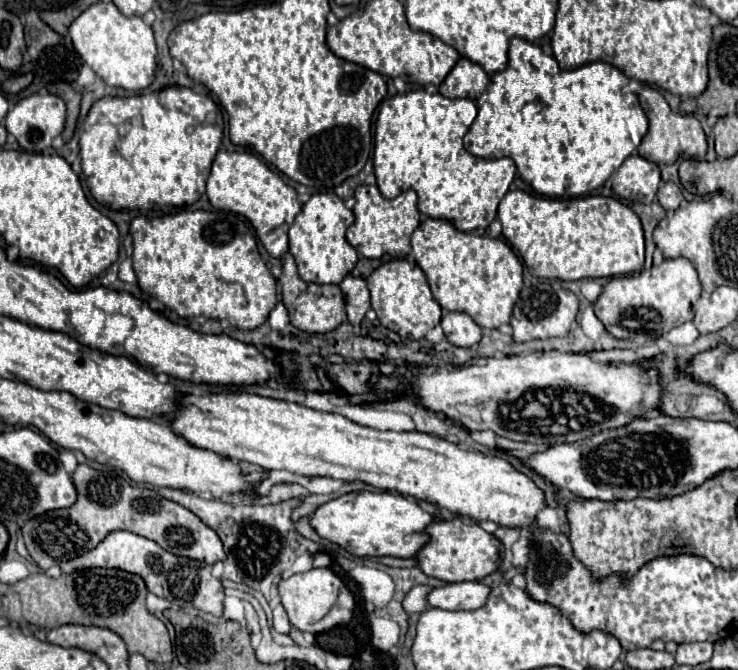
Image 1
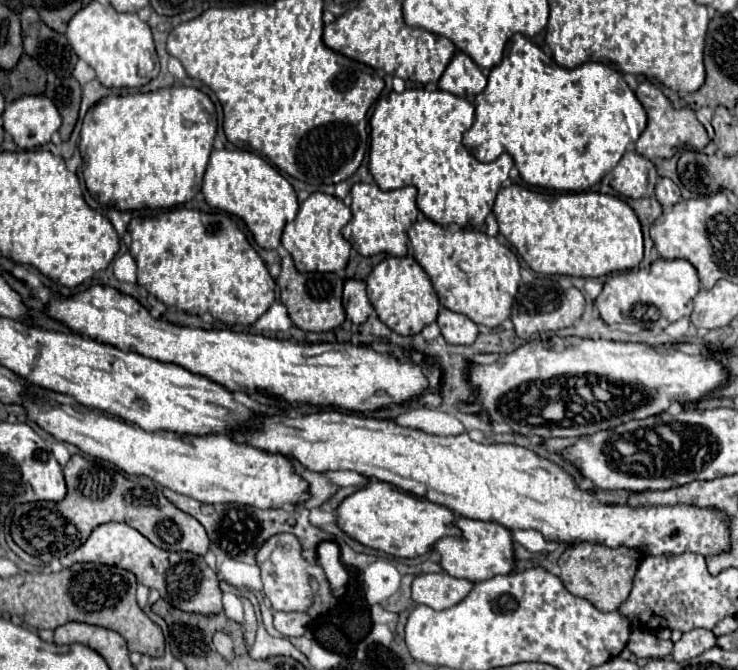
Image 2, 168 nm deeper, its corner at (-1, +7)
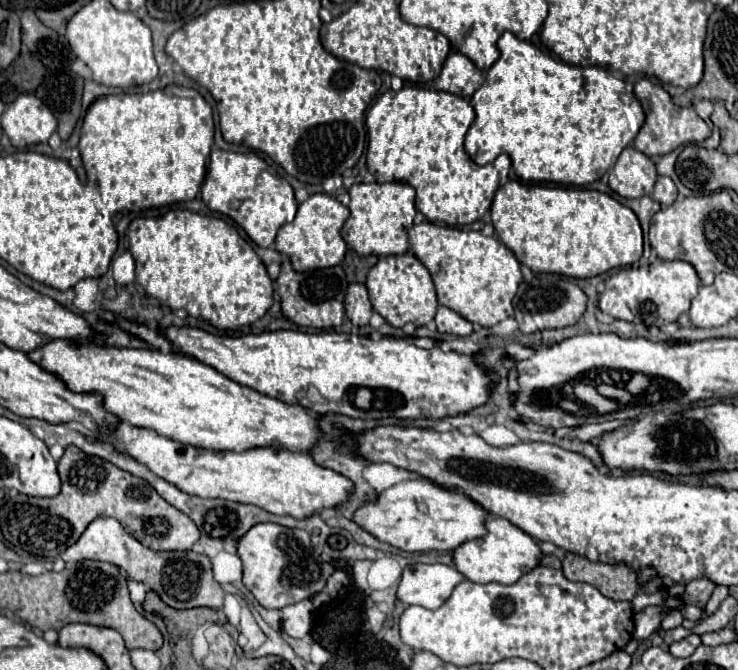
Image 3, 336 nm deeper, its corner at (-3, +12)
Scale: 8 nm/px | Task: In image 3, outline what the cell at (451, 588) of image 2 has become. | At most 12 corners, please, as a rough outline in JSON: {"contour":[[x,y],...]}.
{"contour":[[410,564],[398,600],[440,608],[464,580],[454,566]]}

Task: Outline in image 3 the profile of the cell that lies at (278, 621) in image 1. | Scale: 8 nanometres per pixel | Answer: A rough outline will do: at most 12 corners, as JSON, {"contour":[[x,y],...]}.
{"contour":[[312,600],[282,610],[282,630],[304,638],[312,626]]}

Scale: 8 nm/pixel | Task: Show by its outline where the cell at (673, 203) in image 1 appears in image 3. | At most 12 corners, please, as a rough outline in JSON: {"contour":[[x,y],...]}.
{"contour":[[658,176],[652,198],[670,206],[678,196],[672,178]]}

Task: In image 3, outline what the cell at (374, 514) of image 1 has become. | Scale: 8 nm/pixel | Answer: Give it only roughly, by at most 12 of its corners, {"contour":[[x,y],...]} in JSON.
{"contour":[[422,478],[352,520],[404,552],[452,552],[488,512]]}

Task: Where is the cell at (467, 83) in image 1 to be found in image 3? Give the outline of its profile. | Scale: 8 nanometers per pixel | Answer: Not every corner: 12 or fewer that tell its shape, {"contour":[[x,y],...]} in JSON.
{"contour":[[452,52],[434,86],[472,98],[484,72]]}

